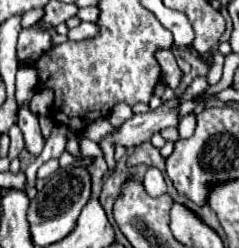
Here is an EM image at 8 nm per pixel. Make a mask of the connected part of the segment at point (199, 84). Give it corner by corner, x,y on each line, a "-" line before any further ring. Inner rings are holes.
205,77
196,78
188,87
186,92
180,96
182,102
191,100
195,95
201,93
209,87

